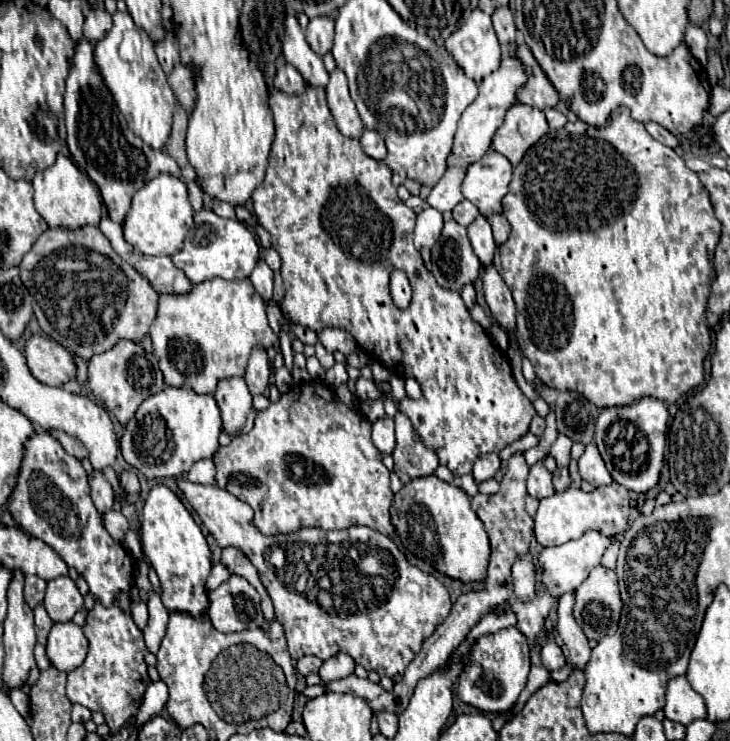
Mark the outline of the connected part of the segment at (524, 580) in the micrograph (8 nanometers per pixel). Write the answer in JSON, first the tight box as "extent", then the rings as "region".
{"extent":[513,555,535,603],"region":[[[523,555],[513,565],[513,579],[515,579],[515,595],[519,601],[527,603],[535,597],[535,569],[531,555]]]}

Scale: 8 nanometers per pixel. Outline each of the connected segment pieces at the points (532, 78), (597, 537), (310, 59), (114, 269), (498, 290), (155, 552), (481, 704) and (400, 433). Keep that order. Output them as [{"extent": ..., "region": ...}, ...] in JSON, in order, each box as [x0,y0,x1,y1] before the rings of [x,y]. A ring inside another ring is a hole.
[{"extent":[515,43,559,109],"region":[[[525,43],[517,45],[515,55],[519,55],[519,61],[523,63],[523,71],[527,71],[527,83],[517,91],[517,103],[525,103],[537,109],[555,107],[559,101],[559,93],[555,91],[547,75],[541,71],[529,47]]]},{"extent":[539,531,611,597],"region":[[[585,531],[579,539],[571,539],[563,545],[555,545],[555,547],[545,547],[539,553],[539,565],[541,565],[541,583],[543,583],[543,591],[547,591],[553,597],[561,597],[563,593],[575,591],[575,587],[579,587],[583,583],[583,579],[587,579],[589,571],[601,561],[603,551],[609,547],[611,539],[597,533],[597,531]]]},{"extent":[283,15,329,87],"region":[[[295,15],[283,17],[285,25],[285,37],[283,37],[283,55],[287,63],[291,63],[303,79],[313,87],[325,87],[329,81],[329,73],[323,67],[323,61],[319,55],[315,55],[305,41],[305,35],[295,19]]]},{"extent":[19,225,159,359],"region":[[[89,225],[77,231],[47,229],[23,257],[19,271],[23,285],[33,297],[33,311],[41,331],[81,359],[91,359],[93,355],[111,349],[119,339],[139,343],[149,333],[157,313],[159,293],[143,275],[139,275],[113,251],[109,239],[101,235],[99,227]]]},{"extent":[483,265,515,331],"region":[[[493,265],[485,267],[483,273],[483,291],[485,291],[485,301],[491,309],[493,319],[505,329],[505,331],[515,331],[515,303],[511,297],[509,287],[503,283],[501,275]]]},{"extent":[141,485,211,619],"region":[[[155,485],[141,511],[141,543],[143,553],[161,581],[161,601],[167,611],[187,611],[187,615],[203,615],[207,619],[205,581],[211,573],[211,549],[191,513],[179,497],[165,485]]]},{"extent":[457,627,529,713],"region":[[[505,627],[497,633],[483,635],[475,641],[475,651],[471,651],[467,671],[457,679],[457,697],[479,711],[505,713],[515,705],[519,693],[525,689],[529,667],[527,637],[517,627]]]},{"extent":[391,411,439,483],"region":[[[397,411],[395,415],[395,437],[397,445],[391,453],[395,461],[395,473],[403,483],[409,483],[415,477],[431,475],[439,467],[439,459],[433,451],[429,451],[417,433],[411,427],[411,421]]]}]

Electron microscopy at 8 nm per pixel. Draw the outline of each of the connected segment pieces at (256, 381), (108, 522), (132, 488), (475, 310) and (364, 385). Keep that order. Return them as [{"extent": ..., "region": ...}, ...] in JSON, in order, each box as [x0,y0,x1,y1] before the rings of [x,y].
[{"extent":[245,347,271,395],"region":[[[255,347],[253,353],[251,353],[251,359],[249,359],[249,365],[245,369],[245,383],[247,383],[249,391],[251,391],[251,395],[265,393],[269,373],[271,371],[267,367],[267,353],[265,353],[265,349]]]},{"extent":[103,511,129,543],"region":[[[109,511],[103,515],[103,523],[109,531],[109,535],[117,541],[117,543],[123,543],[125,539],[125,533],[129,531],[129,523],[127,519],[123,517],[123,513],[117,513],[117,511]]]},{"extent":[119,471,139,495],"region":[[[123,471],[119,481],[121,481],[121,487],[127,495],[137,495],[139,493],[139,479],[133,471]]]},{"extent":[471,303,491,329],"region":[[[477,303],[471,307],[471,317],[473,317],[483,329],[489,329],[489,327],[491,327],[491,319],[487,317],[487,313],[485,313]]]},{"extent":[355,377,381,401],"region":[[[359,377],[357,383],[355,383],[355,395],[357,395],[361,401],[365,401],[365,399],[377,399],[381,393],[379,393],[377,385],[375,385],[371,379]]]}]

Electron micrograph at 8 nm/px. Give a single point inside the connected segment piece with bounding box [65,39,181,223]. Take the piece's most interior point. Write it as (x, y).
(117, 161)

